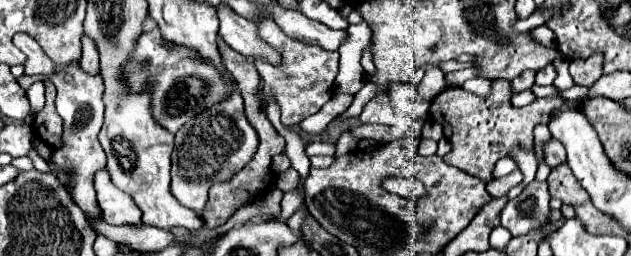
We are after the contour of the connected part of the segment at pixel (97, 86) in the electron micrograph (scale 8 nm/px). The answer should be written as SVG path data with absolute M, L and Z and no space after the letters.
M70 63L64 69L52 73L52 77L48 75L22 75L17 78L20 86L27 91L36 81L52 81L58 89L58 97L56 97L56 109L58 115L64 119L64 145L62 149L52 149L52 161L56 165L60 165L70 181L72 181L72 193L74 199L78 203L78 207L86 213L90 213L92 217L100 217L98 213L98 203L96 203L96 191L94 191L94 173L106 165L106 155L104 149L100 147L98 141L98 133L104 121L104 101L102 101L102 93L104 93L104 81L100 77L100 73L90 75L86 73L80 63Z

